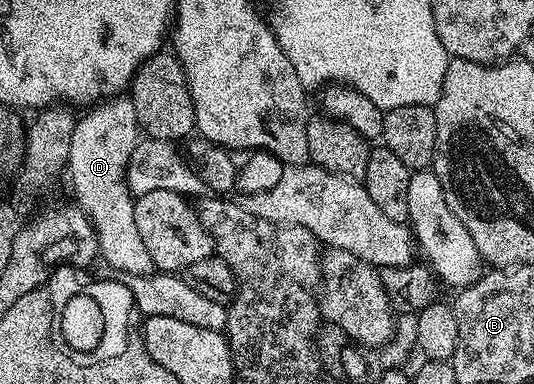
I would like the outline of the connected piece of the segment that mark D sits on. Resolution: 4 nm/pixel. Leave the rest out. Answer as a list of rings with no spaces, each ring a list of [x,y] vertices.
[[[116,95],[98,102],[84,113],[87,114],[75,122],[66,167],[75,188],[74,204],[83,210],[95,228],[101,261],[116,269],[116,274],[145,276],[155,269],[155,264],[137,232],[135,198],[127,186],[129,155],[133,155],[141,140],[137,111],[133,111],[130,96]]]

